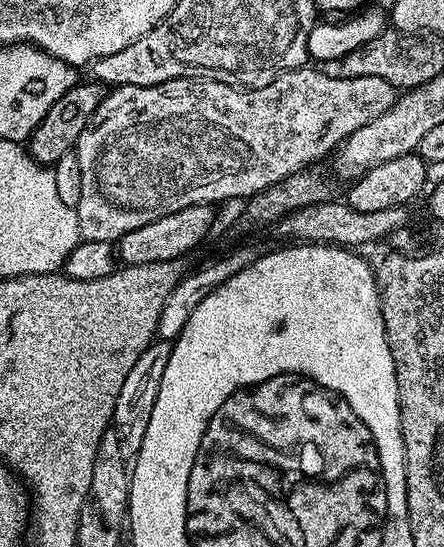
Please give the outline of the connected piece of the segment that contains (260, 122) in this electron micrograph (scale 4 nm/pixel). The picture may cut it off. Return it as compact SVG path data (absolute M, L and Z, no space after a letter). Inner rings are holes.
M301 68L288 70L279 74L275 80L265 86L241 88L215 82L209 78L175 78L153 86L117 86L105 93L102 104L94 112L94 116L86 124L86 128L78 136L75 154L78 166L82 170L82 196L76 205L76 215L80 225L80 236L83 241L102 240L119 243L126 232L134 232L134 228L142 228L142 224L150 224L150 220L162 220L162 216L170 216L172 212L182 212L182 208L190 208L194 204L217 204L227 198L247 200L253 194L261 194L266 188L286 180L300 170L309 169L319 158L333 153L344 143L356 129L370 124L396 102L398 91L386 80L378 80L378 76L358 76L357 78L335 78L326 76L319 68Z

